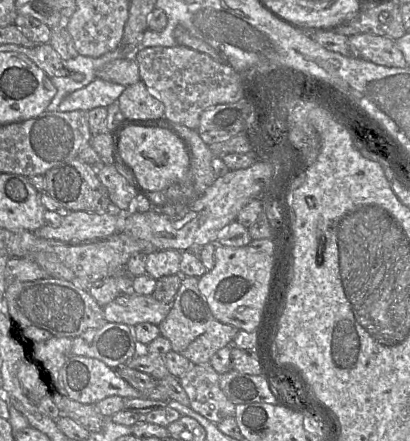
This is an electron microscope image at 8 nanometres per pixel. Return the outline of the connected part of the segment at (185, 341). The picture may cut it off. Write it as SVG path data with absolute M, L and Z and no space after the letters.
M185 277L182 280L168 315L158 325L160 334L170 341L172 350L193 364L209 363L214 353L232 344L239 331L238 328L215 319L198 289L198 279Z

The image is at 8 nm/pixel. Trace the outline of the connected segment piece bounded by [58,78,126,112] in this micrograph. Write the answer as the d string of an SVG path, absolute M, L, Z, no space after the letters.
M95 78L95 80L86 87L66 96L61 101L58 111L89 111L98 107L108 107L118 101L119 96L125 88L126 87L121 84Z

